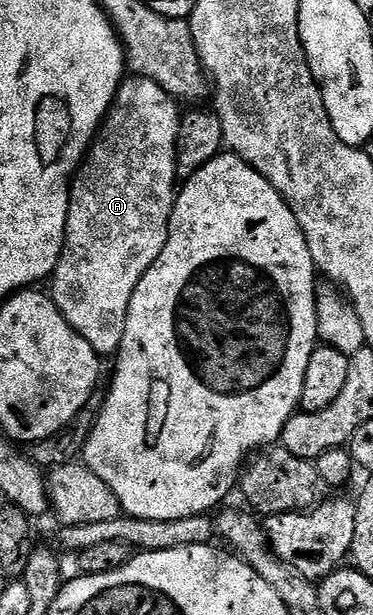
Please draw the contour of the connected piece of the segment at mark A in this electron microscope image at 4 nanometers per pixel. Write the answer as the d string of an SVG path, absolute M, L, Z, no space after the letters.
M128 77L117 92L111 113L103 119L97 141L71 179L67 239L55 273L49 279L49 293L61 316L65 316L71 327L93 344L100 356L118 355L133 292L141 276L149 272L167 243L169 220L177 193L175 145L180 117L180 103L171 98L164 88L151 79Z

